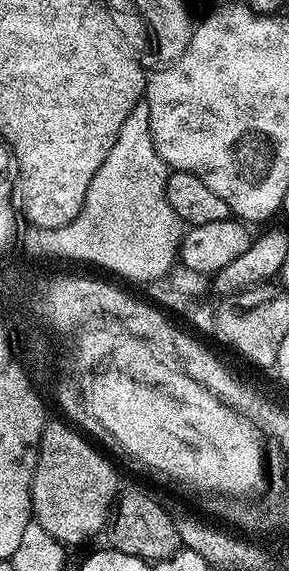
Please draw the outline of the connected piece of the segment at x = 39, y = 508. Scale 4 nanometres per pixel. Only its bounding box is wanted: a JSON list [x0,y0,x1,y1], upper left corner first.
[30,421,117,546]

